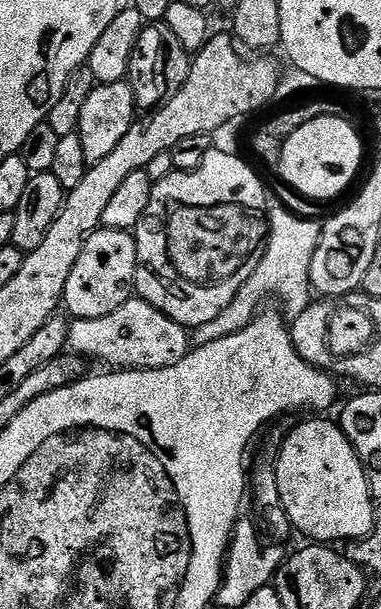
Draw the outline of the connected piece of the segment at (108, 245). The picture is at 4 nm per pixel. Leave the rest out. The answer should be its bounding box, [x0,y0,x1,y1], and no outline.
[63,229,137,319]

